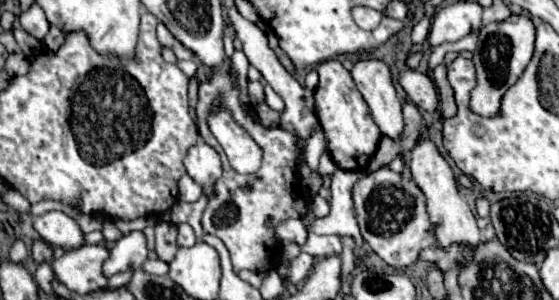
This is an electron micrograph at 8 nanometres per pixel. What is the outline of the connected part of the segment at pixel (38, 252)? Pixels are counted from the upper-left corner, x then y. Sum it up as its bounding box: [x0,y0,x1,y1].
[32,240,52,264]

